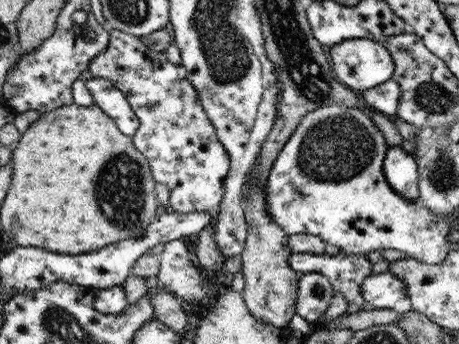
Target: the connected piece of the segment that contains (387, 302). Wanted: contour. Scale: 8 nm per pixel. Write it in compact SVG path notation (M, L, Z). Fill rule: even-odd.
M389 271L371 273L362 283L361 295L370 308L391 309L399 300L407 298L407 286Z

